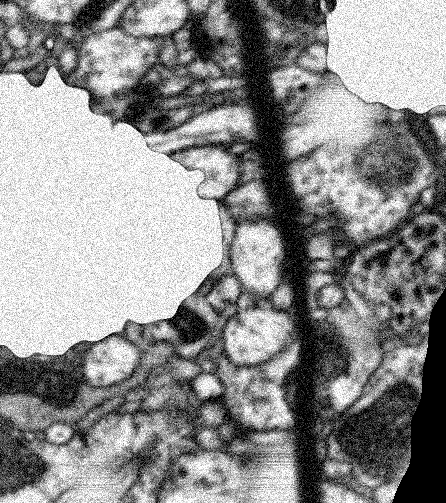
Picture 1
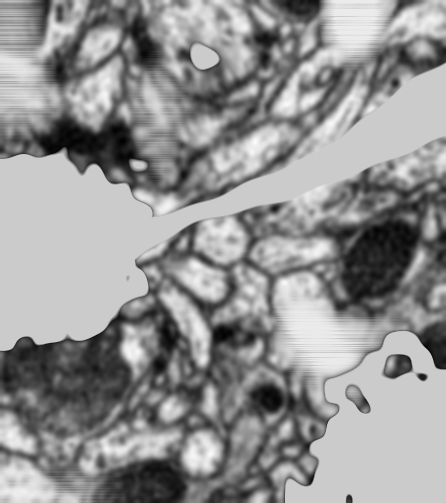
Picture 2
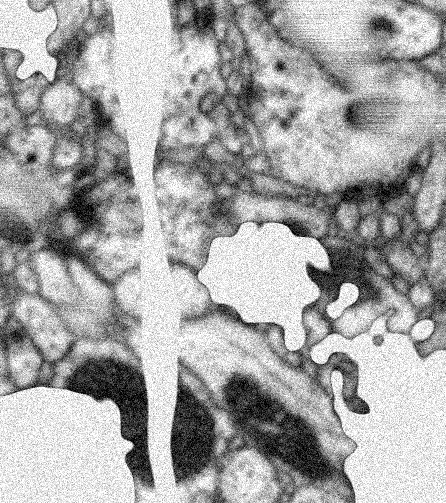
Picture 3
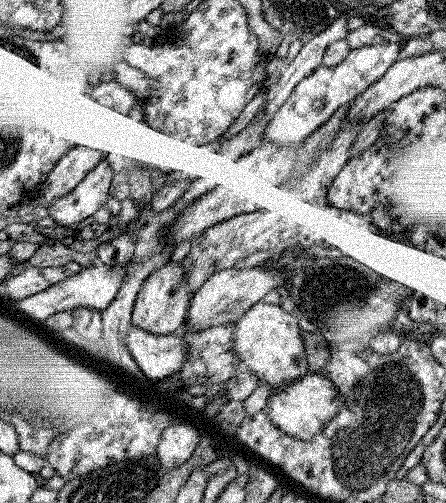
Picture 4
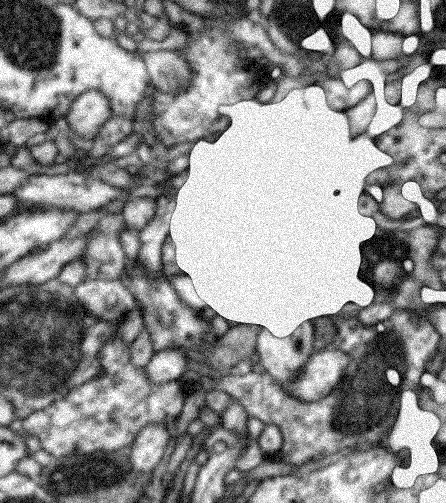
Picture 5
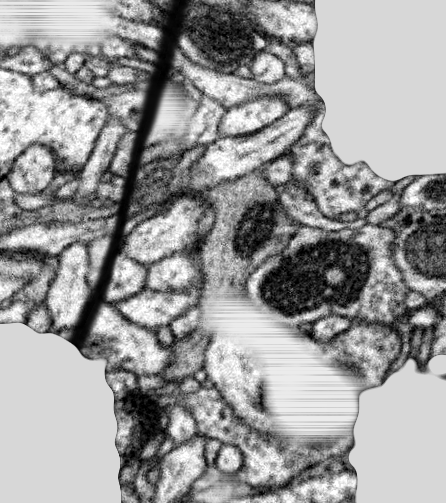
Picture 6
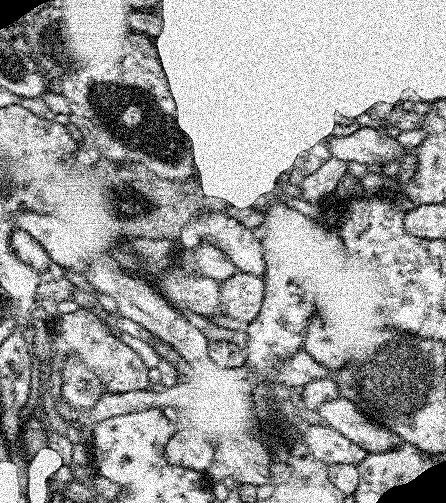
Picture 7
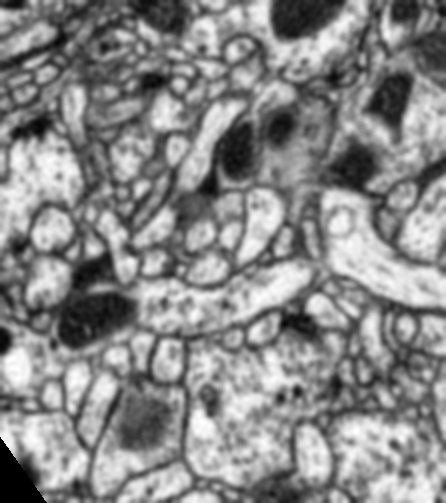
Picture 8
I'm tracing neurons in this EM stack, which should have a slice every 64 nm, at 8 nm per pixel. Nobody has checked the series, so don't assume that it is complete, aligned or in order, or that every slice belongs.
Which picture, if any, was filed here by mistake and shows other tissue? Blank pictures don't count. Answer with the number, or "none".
3

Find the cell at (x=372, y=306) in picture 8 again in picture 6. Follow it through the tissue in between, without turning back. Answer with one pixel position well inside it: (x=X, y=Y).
(x=180, y=467)

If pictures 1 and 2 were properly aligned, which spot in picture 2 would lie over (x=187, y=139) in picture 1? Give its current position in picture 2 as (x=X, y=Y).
(x=195, y=191)

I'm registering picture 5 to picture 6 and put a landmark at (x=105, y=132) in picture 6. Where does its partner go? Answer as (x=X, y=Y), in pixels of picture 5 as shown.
(x=148, y=95)

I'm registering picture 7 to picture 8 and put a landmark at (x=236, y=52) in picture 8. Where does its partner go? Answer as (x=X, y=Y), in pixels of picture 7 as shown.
(x=31, y=247)

